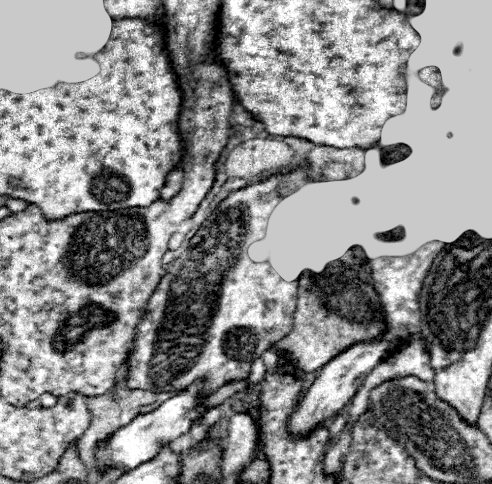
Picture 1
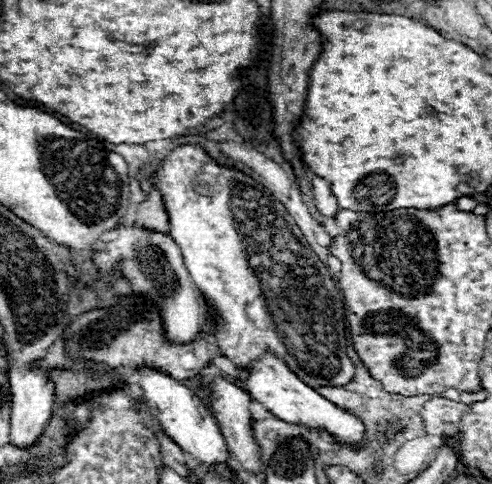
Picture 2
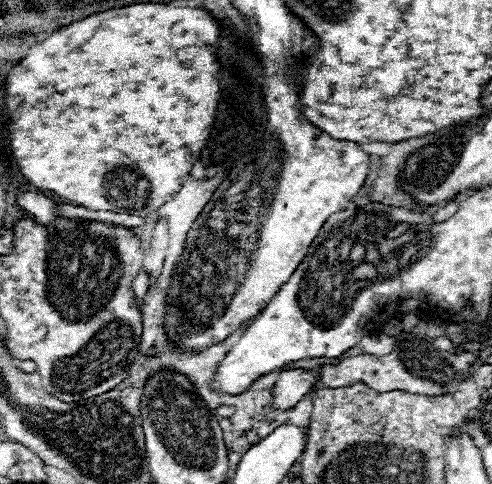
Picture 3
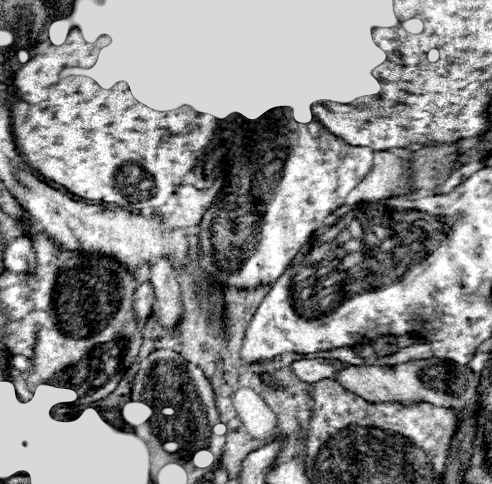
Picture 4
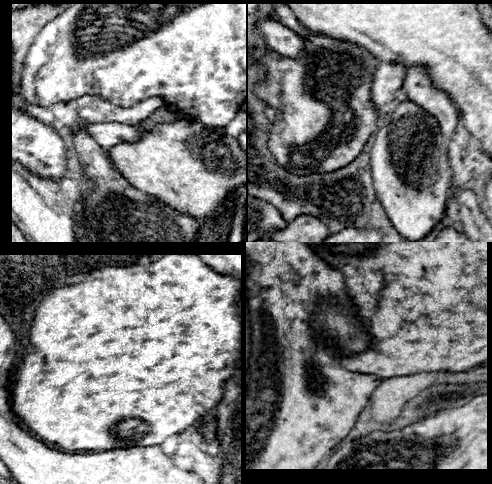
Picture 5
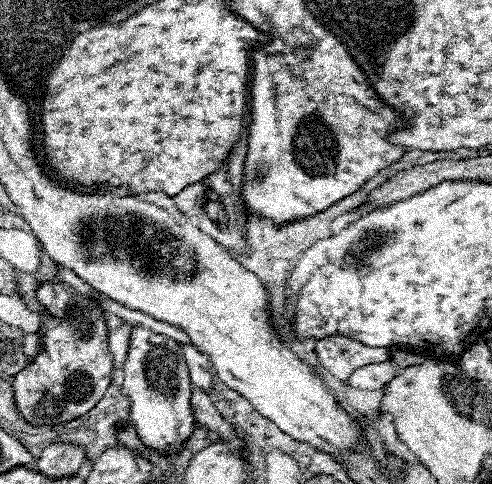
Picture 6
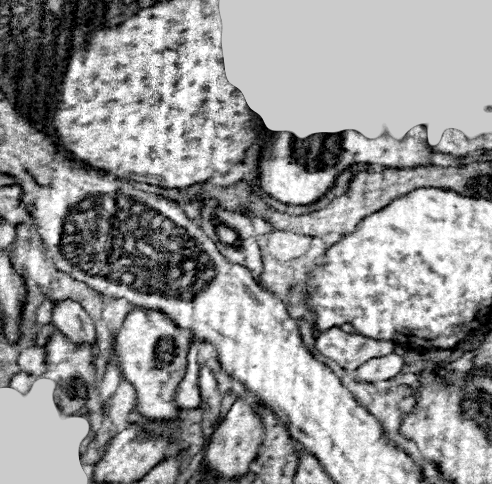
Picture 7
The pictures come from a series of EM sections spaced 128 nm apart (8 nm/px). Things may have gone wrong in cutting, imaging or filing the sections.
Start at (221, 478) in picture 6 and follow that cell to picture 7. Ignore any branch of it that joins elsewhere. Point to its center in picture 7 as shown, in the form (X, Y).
(237, 443)

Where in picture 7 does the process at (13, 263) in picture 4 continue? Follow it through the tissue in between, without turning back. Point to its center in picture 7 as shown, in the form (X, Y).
(70, 318)

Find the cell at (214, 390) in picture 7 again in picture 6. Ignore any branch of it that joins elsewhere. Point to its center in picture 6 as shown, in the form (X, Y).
(201, 370)

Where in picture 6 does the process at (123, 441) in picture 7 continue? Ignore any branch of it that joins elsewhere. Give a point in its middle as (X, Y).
(121, 471)

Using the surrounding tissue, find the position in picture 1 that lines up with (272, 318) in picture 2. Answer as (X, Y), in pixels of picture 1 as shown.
(219, 318)

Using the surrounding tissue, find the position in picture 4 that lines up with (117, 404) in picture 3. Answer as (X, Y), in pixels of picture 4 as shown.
(116, 406)

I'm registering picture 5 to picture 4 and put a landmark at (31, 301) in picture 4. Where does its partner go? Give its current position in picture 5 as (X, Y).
(275, 57)

